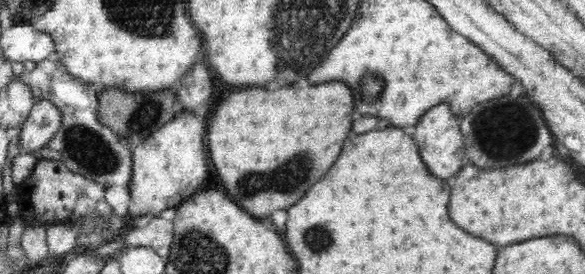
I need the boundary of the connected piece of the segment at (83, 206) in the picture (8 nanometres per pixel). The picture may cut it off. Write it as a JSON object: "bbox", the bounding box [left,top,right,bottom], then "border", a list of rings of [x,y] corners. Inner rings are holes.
{"bbox":[18,158,113,233],"border":[[[47,158],[39,159],[31,175],[24,179],[18,186],[20,212],[25,221],[26,227],[39,227],[47,223],[68,223],[68,225],[78,225],[84,229],[83,232],[94,233],[93,229],[96,223],[96,217],[101,220],[110,220],[113,215],[113,209],[105,200],[105,187],[97,181],[89,179],[84,175],[79,175],[71,171],[62,160],[51,160]],[[89,215],[85,223],[79,222],[81,217]]]}

